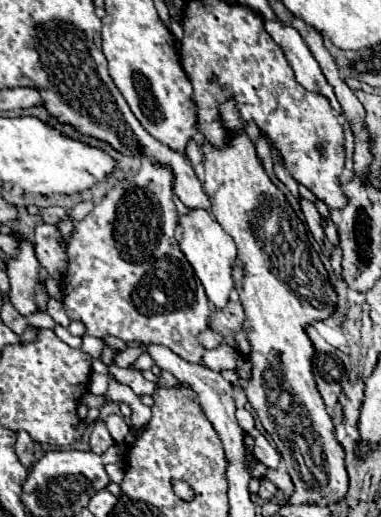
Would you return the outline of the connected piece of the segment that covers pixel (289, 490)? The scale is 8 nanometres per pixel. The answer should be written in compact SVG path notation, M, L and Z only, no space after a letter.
M271 472L271 474L263 474L263 478L271 480L285 496L291 496L293 494L293 482L289 478L287 472Z

